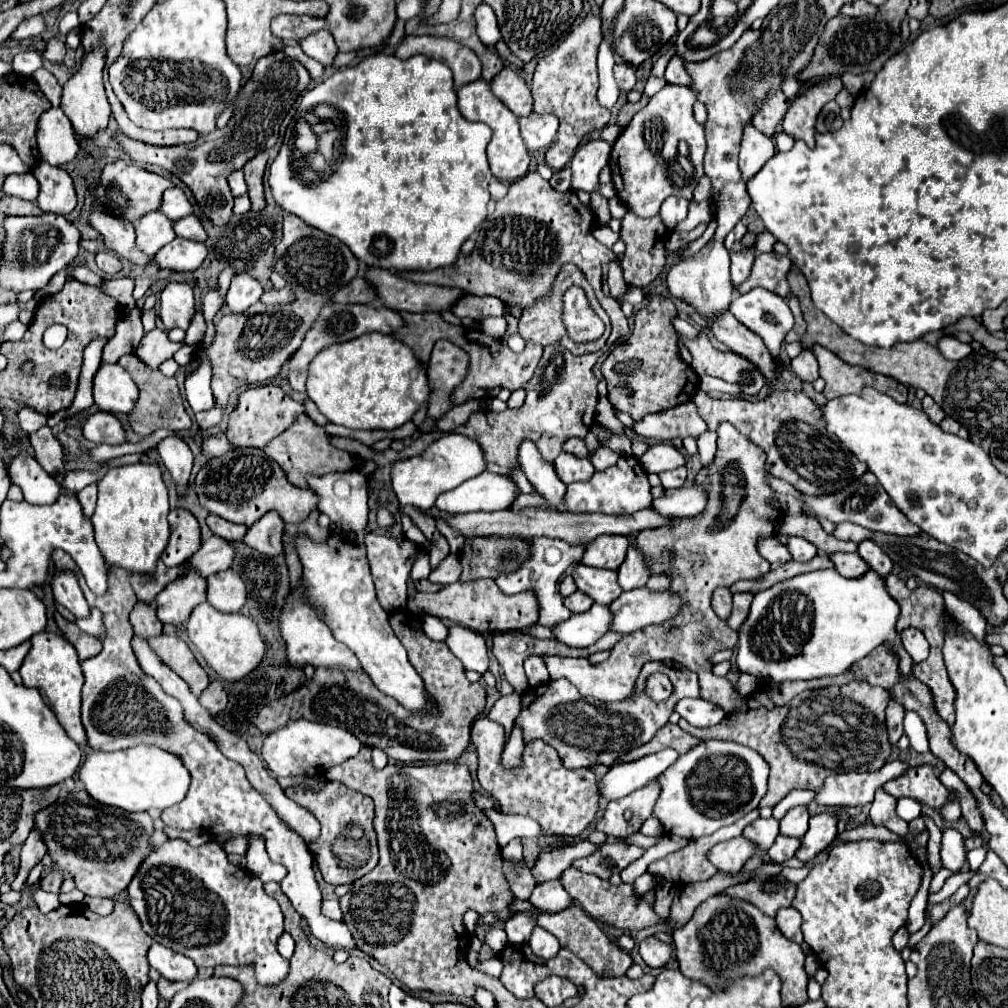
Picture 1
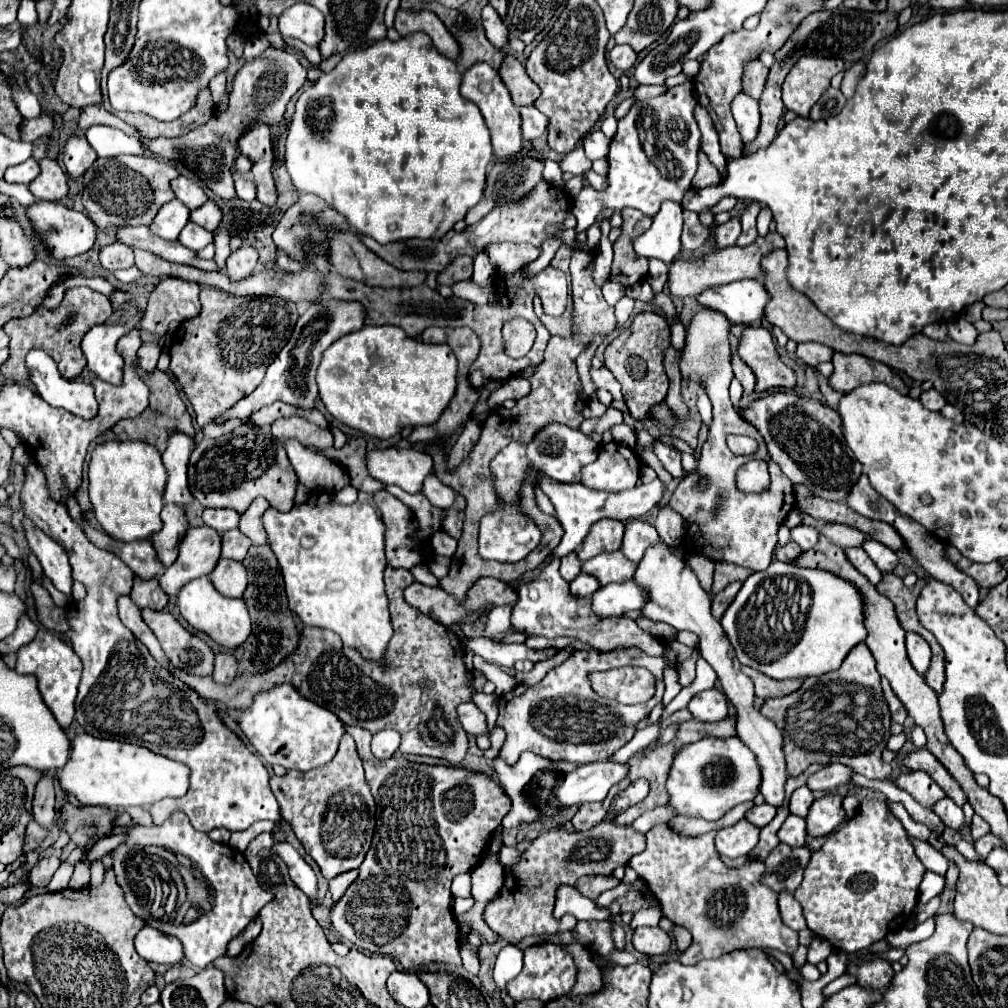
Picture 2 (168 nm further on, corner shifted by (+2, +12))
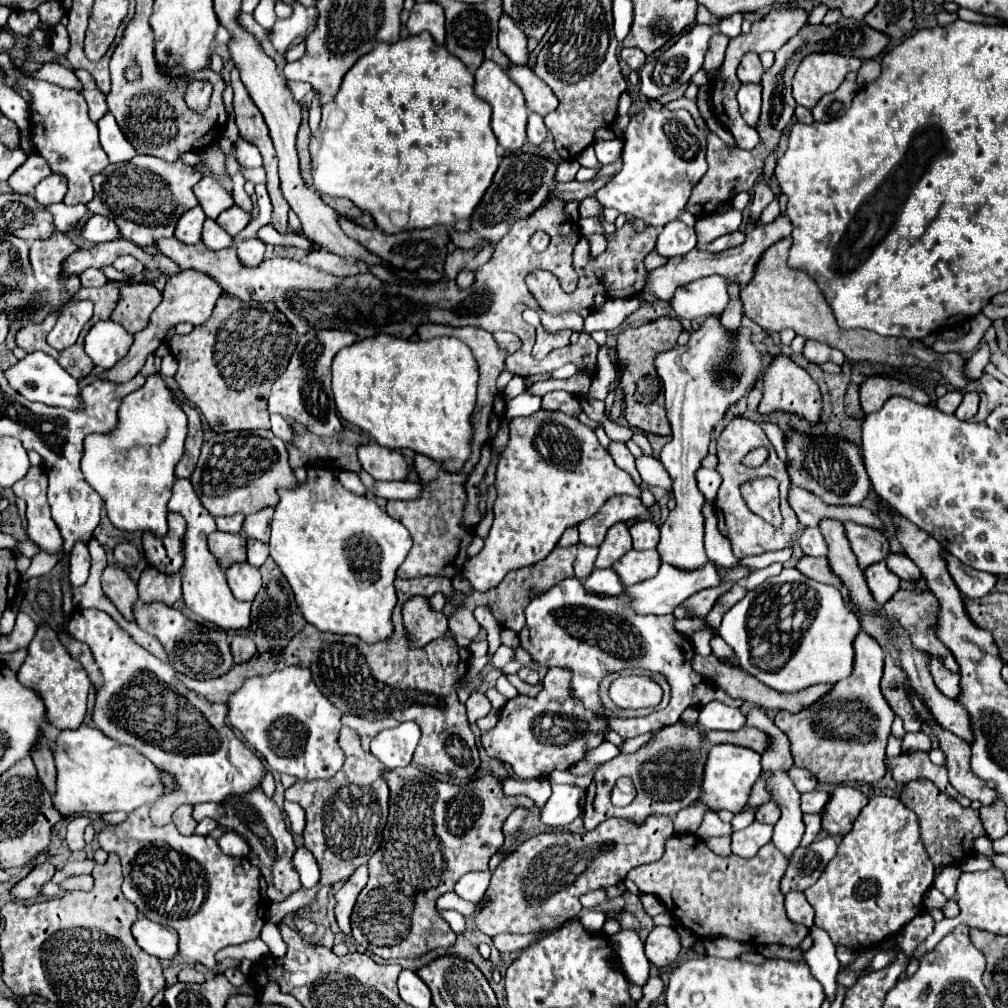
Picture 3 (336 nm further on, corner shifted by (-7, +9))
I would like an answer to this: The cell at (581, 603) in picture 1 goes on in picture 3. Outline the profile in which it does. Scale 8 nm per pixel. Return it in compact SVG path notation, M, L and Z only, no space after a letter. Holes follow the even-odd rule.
M593 569L589 579L583 581L585 591L595 595L621 595L623 585L613 569Z

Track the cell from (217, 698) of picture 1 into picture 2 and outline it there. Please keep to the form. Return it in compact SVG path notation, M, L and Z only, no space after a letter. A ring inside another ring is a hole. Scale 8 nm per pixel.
M216 654L216 664L214 664L214 674L212 678L220 684L230 684L236 676L236 658L232 654Z

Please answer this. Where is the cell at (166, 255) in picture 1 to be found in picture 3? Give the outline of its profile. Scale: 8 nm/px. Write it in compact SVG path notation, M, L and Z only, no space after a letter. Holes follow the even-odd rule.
M205 219L201 241L203 241L205 247L209 247L211 251L231 247L231 235L225 233L225 231L223 231L223 229L213 221L213 219Z

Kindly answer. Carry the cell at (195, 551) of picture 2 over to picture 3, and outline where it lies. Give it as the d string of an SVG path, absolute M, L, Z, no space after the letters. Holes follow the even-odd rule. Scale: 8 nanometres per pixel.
M215 531L209 535L209 551L217 559L219 567L227 569L237 561L245 561L245 539L241 535Z

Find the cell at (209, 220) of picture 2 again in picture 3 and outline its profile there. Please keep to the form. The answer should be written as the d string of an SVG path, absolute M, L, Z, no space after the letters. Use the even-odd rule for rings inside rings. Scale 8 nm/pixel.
M233 205L233 207L229 207L227 211L223 211L215 221L221 223L221 227L223 227L229 235L237 235L237 233L251 221L251 215L247 215L241 207Z

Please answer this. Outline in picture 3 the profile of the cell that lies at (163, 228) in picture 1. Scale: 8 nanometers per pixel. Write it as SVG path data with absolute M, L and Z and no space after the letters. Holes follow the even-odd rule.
M197 205L189 211L185 211L175 227L175 237L183 243L199 243L201 241L201 227L205 221L203 209Z

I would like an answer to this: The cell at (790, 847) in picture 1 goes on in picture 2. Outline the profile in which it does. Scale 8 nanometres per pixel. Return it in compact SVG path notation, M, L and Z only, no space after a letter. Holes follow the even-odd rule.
M790 814L786 818L786 822L782 824L782 828L778 832L778 838L780 838L780 842L784 842L788 846L794 846L794 848L804 846L804 840L806 840L806 822L804 822L804 818Z

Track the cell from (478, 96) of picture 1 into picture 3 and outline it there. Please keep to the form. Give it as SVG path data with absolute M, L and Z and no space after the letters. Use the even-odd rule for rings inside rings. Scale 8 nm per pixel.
M485 61L477 71L475 71L475 95L481 97L483 101L487 101L493 107L493 131L495 137L499 141L501 147L505 147L507 151L517 151L523 147L523 143L527 141L525 129L527 129L527 107L525 107L525 99L521 89L509 79L507 71L503 71L497 63L493 61Z

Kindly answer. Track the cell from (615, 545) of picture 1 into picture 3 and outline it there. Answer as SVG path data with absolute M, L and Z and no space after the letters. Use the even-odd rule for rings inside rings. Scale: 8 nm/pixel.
M617 523L607 531L605 541L599 545L599 555L595 567L611 567L625 551L631 549L631 533L627 523Z

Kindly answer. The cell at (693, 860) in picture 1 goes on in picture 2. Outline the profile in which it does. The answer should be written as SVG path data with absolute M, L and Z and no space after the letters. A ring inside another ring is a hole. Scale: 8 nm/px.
M660 824L646 834L646 850L628 862L628 866L638 874L638 878L644 880L648 890L654 894L664 916L670 918L674 924L690 930L694 940L692 946L682 952L680 962L696 964L704 958L720 958L722 954L742 948L776 948L786 954L792 954L798 948L798 932L782 922L778 912L778 894L762 884L762 876L766 872L764 862L748 858L746 864L738 868L728 868L718 858L718 852L714 848L714 836L716 832L688 838L674 832L666 824Z

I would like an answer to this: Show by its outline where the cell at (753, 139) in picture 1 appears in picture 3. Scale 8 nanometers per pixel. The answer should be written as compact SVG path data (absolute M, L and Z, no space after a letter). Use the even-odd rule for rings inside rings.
M743 85L737 93L737 101L745 123L749 123L749 127L757 127L761 115L761 85Z

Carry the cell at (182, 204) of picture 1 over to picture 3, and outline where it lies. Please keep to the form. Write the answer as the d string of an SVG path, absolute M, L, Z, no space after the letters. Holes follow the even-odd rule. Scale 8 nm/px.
M203 177L195 185L195 197L199 199L199 205L203 207L209 219L217 219L219 213L223 213L235 203L233 197L219 185L215 177Z

